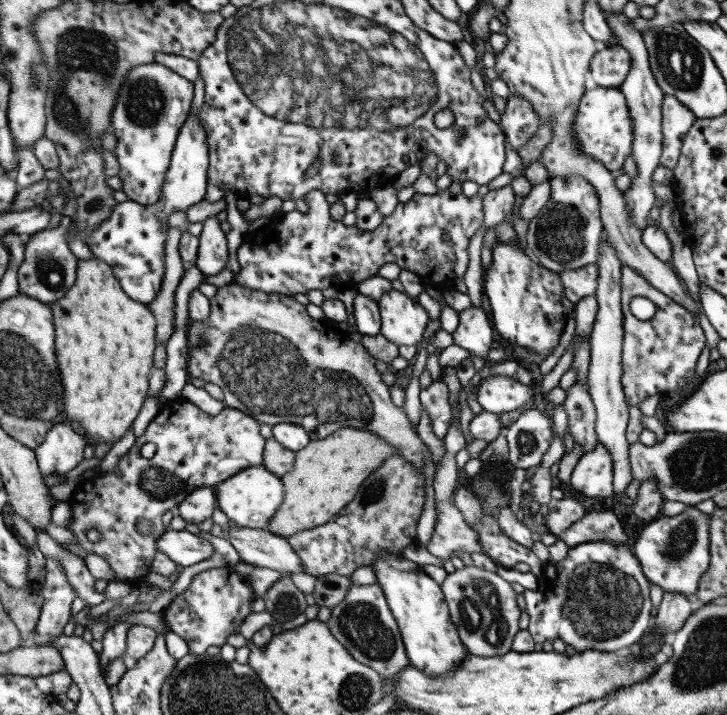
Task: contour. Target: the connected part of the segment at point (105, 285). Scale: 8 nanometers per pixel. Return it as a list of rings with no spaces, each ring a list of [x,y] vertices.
[[[80,258],[76,270],[75,284],[64,294],[62,298],[56,299],[50,303],[53,310],[53,325],[55,328],[56,356],[58,356],[58,366],[60,366],[60,376],[62,376],[62,386],[64,386],[64,412],[66,416],[64,420],[74,423],[84,434],[96,439],[97,441],[118,441],[126,434],[126,431],[133,427],[142,404],[144,404],[147,392],[149,392],[149,375],[154,364],[154,349],[156,348],[156,325],[153,312],[144,303],[132,300],[126,293],[122,291],[121,285],[118,283],[116,276],[113,274],[111,266],[98,258]]]

